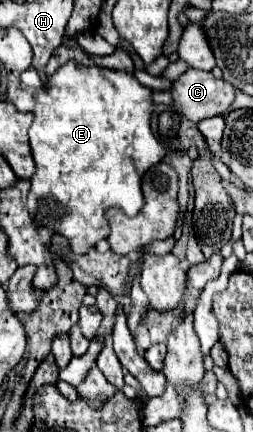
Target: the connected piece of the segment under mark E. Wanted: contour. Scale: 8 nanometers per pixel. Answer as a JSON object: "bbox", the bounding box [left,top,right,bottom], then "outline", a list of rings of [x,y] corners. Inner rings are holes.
{"bbox":[28,61,168,255],"outline":[[[76,61],[60,67],[48,79],[44,93],[38,93],[34,123],[28,131],[32,155],[36,161],[36,173],[30,179],[32,187],[28,193],[28,207],[34,215],[34,221],[66,237],[70,241],[70,249],[76,255],[84,255],[96,245],[96,241],[110,235],[106,221],[106,211],[110,207],[120,207],[131,217],[140,213],[144,205],[142,177],[168,153],[150,127],[154,113],[152,107],[152,89],[144,87],[134,77],[134,73],[104,69],[98,65],[80,65]]]}

